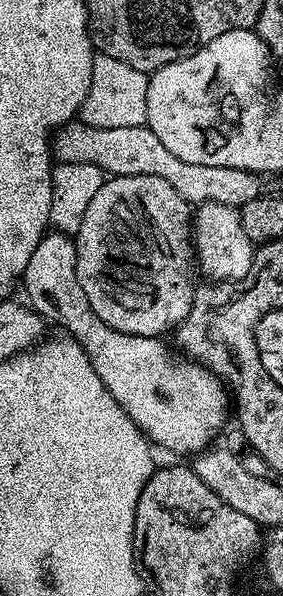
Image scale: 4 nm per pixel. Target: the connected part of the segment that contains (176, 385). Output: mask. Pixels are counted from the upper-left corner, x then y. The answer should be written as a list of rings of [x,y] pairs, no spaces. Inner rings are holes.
[[[49,231],[44,234],[23,270],[21,287],[25,289],[24,298],[28,306],[34,308],[48,324],[53,323],[63,329],[66,328],[66,334],[83,346],[83,352],[89,357],[97,377],[101,377],[117,405],[123,407],[123,412],[143,430],[144,435],[156,448],[164,447],[175,455],[191,457],[208,450],[214,444],[211,442],[214,441],[215,434],[222,429],[227,415],[229,419],[229,391],[223,380],[210,366],[197,363],[190,357],[180,357],[174,350],[171,352],[162,343],[164,341],[162,338],[154,335],[121,333],[105,325],[105,321],[101,321],[101,317],[93,313],[85,297],[85,289],[81,289],[81,281],[76,273],[75,243],[66,232]]]

